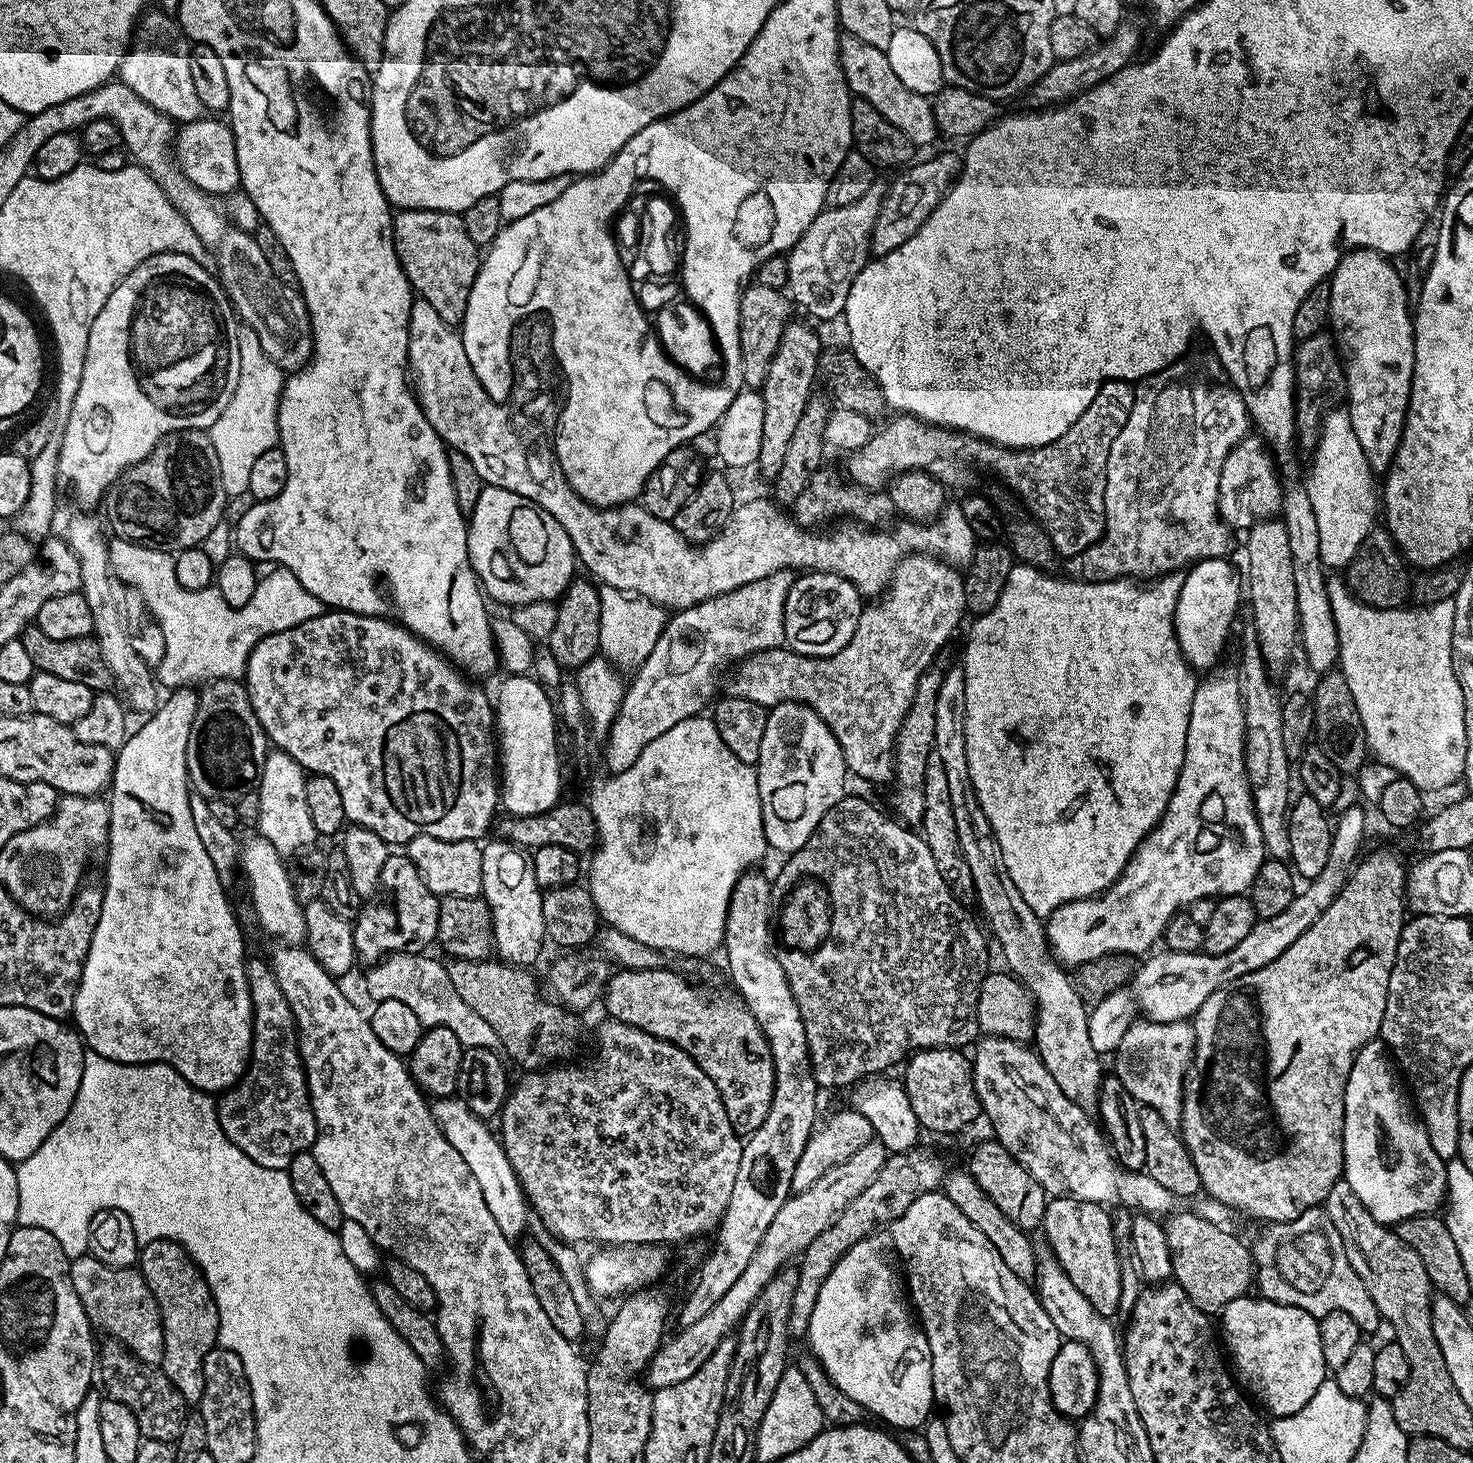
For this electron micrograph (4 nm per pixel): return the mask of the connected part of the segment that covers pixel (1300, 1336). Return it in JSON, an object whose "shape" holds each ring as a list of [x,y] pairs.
{"shape":[[[1248,1294],[1239,1296],[1219,1313],[1222,1340],[1232,1351],[1235,1375],[1248,1383],[1247,1391],[1257,1401],[1260,1399],[1273,1417],[1289,1416],[1314,1398],[1314,1390],[1318,1390],[1326,1378],[1320,1321],[1301,1308],[1250,1297]]]}

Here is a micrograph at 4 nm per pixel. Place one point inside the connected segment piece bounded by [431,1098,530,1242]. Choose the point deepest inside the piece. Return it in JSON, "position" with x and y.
{"position":[486,1156]}

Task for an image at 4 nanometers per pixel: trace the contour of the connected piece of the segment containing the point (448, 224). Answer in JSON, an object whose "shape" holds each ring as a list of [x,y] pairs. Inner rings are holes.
{"shape":[[[406,208],[392,217],[392,237],[398,262],[412,283],[413,293],[419,299],[430,302],[430,306],[438,310],[442,322],[463,325],[466,302],[470,302],[470,290],[482,259],[481,249],[470,242],[470,234],[466,234],[463,215],[459,212]]]}

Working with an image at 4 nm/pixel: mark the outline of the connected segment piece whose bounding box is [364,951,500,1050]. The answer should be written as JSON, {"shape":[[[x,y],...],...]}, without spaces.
{"shape":[[[407,951],[389,954],[367,971],[368,977],[364,984],[373,996],[373,1001],[406,1002],[406,1006],[418,1014],[418,1022],[422,1022],[425,1029],[454,1030],[454,1034],[458,1034],[458,1042],[462,1042],[465,1048],[500,1048],[498,1034],[494,1034],[494,1029],[484,1019],[478,1018],[478,1014],[474,1014],[474,1010],[462,1002],[458,990],[454,990],[454,982],[450,982],[447,967],[431,960],[428,954],[409,954]]]}

